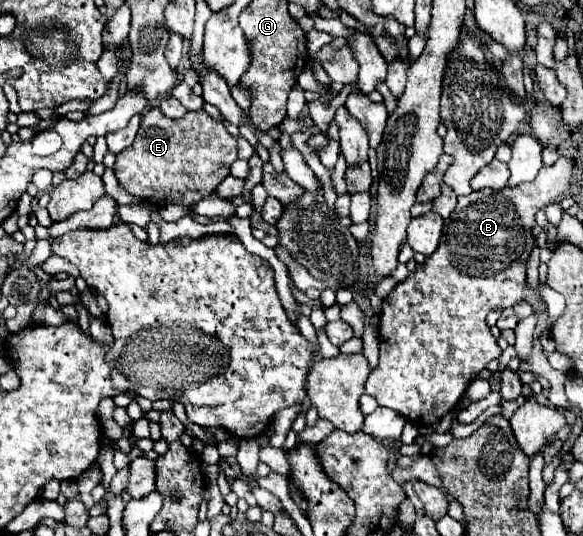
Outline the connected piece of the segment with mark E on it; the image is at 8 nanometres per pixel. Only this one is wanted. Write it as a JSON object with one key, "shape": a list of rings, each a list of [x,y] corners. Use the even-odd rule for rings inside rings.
{"shape":[[[151,107],[143,113],[133,145],[117,155],[113,171],[129,195],[159,207],[177,203],[191,209],[217,189],[229,175],[229,167],[235,159],[235,137],[225,129],[223,121],[209,117],[205,109],[191,111],[181,119],[169,119],[159,107]]]}

